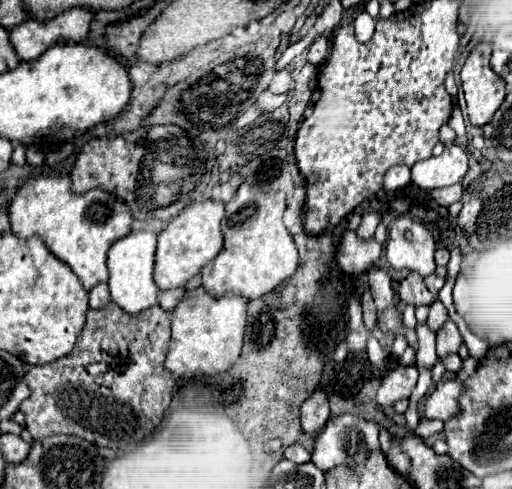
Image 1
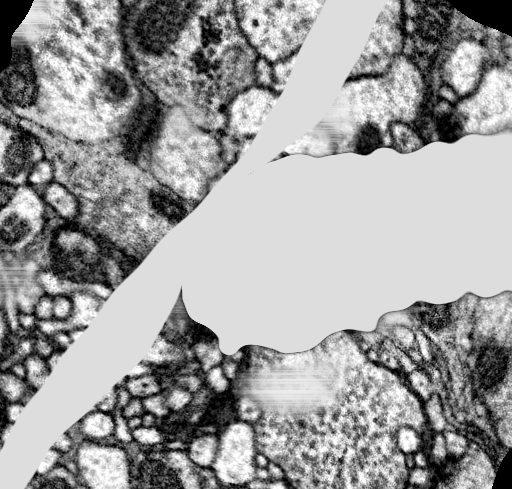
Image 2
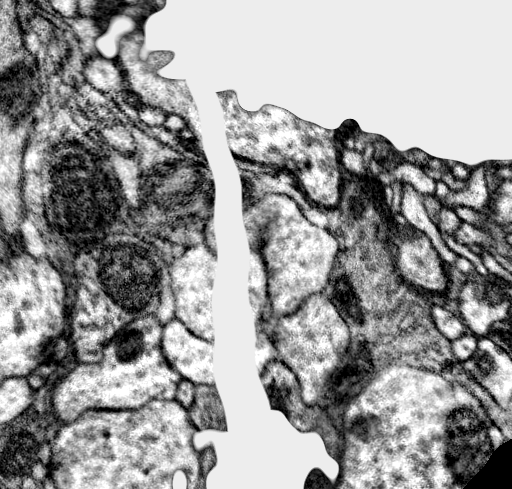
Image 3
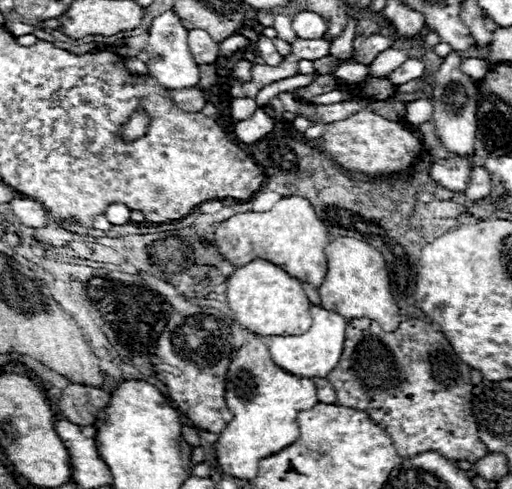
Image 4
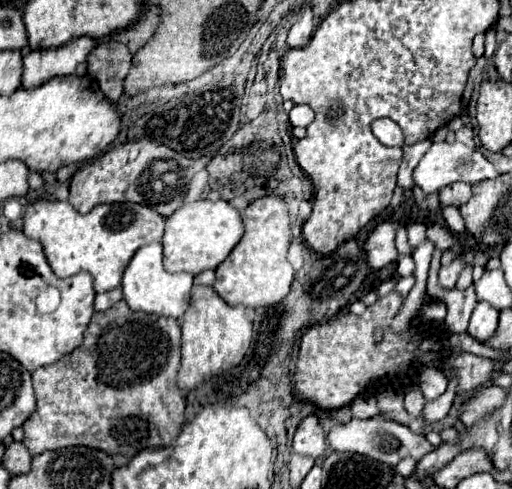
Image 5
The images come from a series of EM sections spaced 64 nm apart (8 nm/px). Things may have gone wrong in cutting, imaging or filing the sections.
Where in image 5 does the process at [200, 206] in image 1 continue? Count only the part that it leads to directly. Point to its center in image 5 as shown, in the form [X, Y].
[201, 233]

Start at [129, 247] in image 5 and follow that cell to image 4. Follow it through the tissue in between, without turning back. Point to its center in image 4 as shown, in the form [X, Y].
[265, 404]

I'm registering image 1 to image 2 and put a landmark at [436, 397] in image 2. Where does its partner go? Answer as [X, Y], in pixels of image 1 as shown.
[318, 24]

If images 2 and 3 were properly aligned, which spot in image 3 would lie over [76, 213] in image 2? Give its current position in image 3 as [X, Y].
[425, 302]

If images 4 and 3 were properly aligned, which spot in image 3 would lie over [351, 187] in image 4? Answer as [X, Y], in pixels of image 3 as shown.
[374, 277]

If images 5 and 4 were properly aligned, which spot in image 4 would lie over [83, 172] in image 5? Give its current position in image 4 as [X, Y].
[192, 418]

